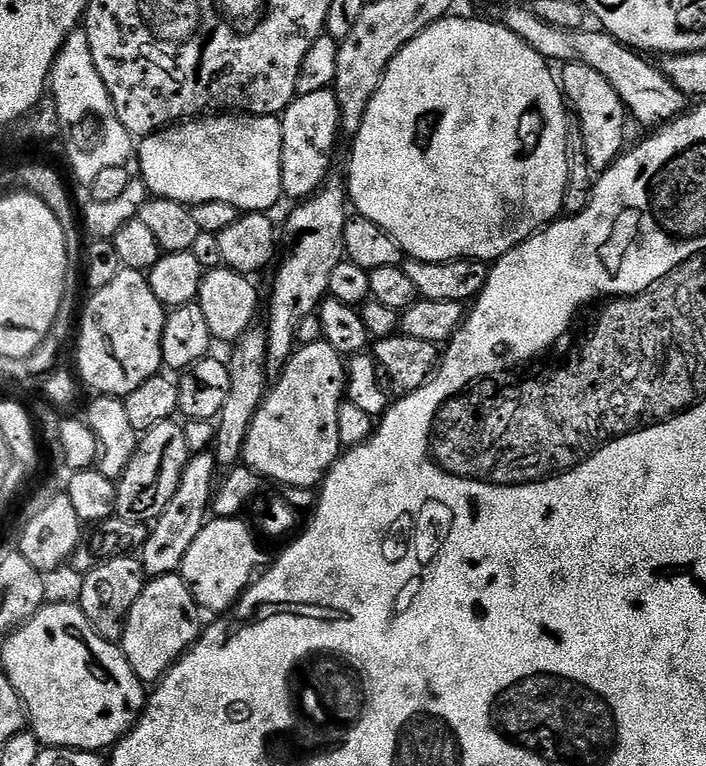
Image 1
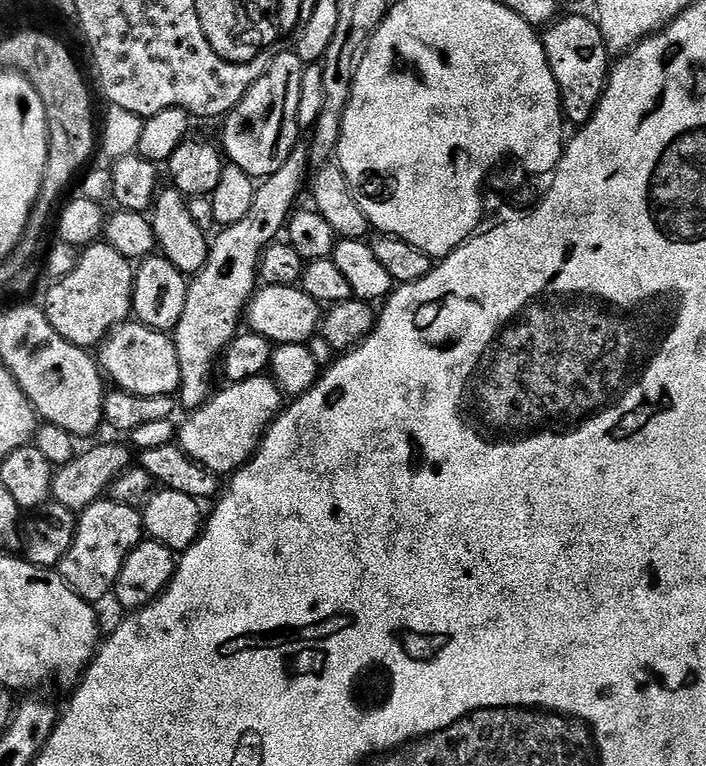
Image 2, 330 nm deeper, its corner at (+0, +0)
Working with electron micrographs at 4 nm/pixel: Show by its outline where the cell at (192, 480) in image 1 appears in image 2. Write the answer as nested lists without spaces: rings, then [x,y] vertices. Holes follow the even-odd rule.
[[[300,142],[290,154],[290,158],[282,162],[279,170],[274,170],[274,174],[259,181],[254,203],[242,217],[242,222],[221,227],[220,233],[217,231],[211,237],[208,257],[202,270],[189,279],[186,310],[182,310],[182,318],[174,329],[180,367],[178,400],[183,407],[185,404],[188,410],[195,410],[207,404],[213,395],[212,375],[218,372],[218,361],[241,331],[248,303],[257,291],[260,256],[269,244],[279,237],[276,235],[285,231],[297,207],[296,198],[303,186],[305,189],[309,176],[310,148],[307,143]]]

